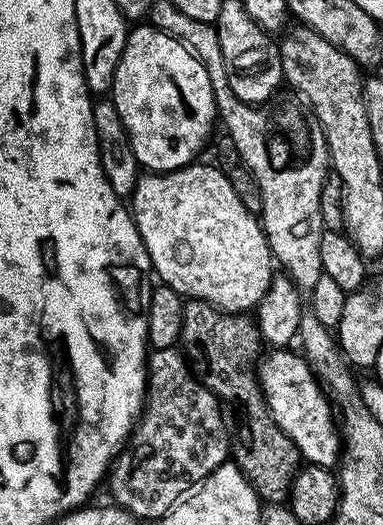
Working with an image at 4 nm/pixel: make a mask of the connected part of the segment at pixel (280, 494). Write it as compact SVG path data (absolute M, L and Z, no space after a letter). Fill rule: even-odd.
M189 299L184 304L182 313L182 325L180 326L180 342L183 354L190 364L191 370L197 379L216 394L216 398L221 401L229 399L232 402L232 411L236 414L236 431L230 435L230 459L238 469L252 483L252 488L260 496L264 503L284 503L288 497L288 489L296 472L302 466L300 451L278 429L278 425L272 419L272 414L268 412L268 403L264 399L264 392L260 390L260 385L255 374L248 372L248 366L255 364L261 358L262 340L260 331L256 328L255 322L247 314L233 313L230 311L219 311L217 307L211 307L208 303L203 303L201 299Z

